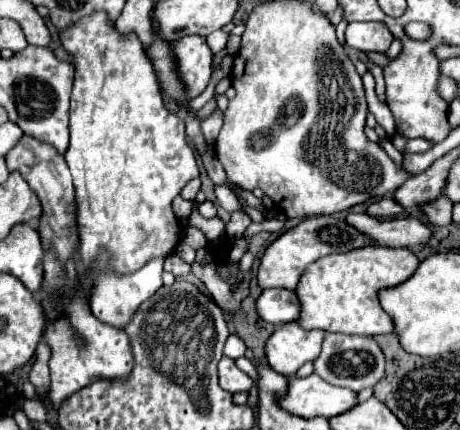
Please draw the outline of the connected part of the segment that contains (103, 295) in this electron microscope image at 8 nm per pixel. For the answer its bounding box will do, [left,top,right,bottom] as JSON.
[90,253,164,329]

